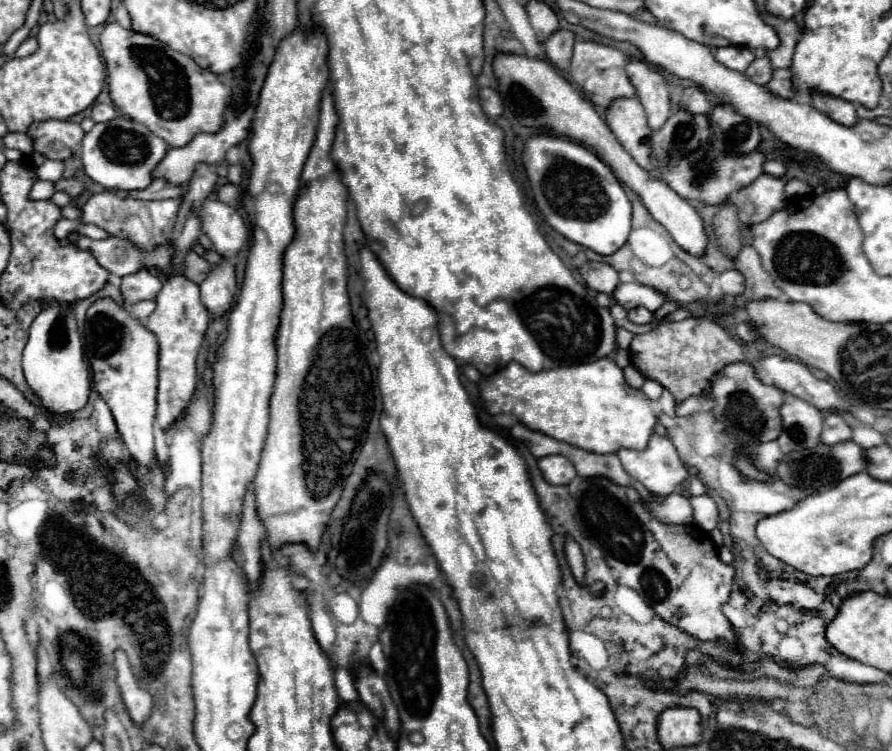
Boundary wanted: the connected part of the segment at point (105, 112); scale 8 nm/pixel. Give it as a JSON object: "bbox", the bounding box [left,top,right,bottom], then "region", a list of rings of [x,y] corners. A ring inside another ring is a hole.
{"bbox":[92,103,116,123],"region":[[[96,103],[92,107],[92,121],[94,123],[106,123],[110,119],[116,117],[116,111],[114,111],[114,105],[108,105],[108,103]]]}

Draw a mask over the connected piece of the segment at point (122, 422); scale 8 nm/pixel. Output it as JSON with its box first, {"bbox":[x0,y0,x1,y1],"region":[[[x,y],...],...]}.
{"bbox":[84,299,158,469],"region":[[[98,299],[90,305],[84,325],[86,357],[94,371],[94,389],[110,407],[122,443],[130,457],[146,469],[156,463],[154,419],[156,419],[156,385],[158,385],[158,343],[156,337],[138,325],[124,307],[112,299]]]}

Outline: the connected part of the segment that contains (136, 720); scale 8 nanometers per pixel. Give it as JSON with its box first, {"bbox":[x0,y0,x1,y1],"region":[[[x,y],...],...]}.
{"bbox":[114,649,154,727],"region":[[[118,649],[114,653],[114,667],[116,667],[116,683],[120,687],[122,703],[128,711],[128,717],[132,719],[134,725],[142,727],[152,713],[154,699],[152,699],[150,691],[146,691],[138,683],[138,677],[134,675],[134,671],[130,667],[130,659],[128,659],[126,651]]]}

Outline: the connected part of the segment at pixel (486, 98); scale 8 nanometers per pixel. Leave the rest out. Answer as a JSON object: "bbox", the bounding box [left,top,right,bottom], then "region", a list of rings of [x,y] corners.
{"bbox":[480,87,502,119],"region":[[[484,87],[480,89],[480,105],[484,109],[484,113],[490,117],[490,119],[496,119],[502,115],[502,97],[496,89],[490,89],[490,87]]]}

